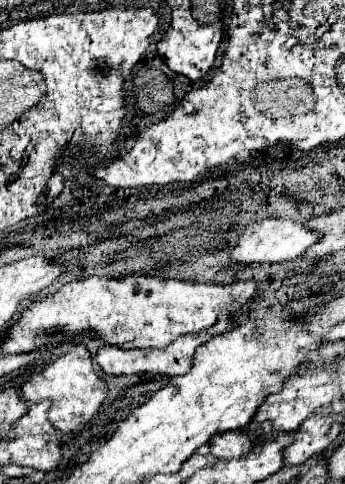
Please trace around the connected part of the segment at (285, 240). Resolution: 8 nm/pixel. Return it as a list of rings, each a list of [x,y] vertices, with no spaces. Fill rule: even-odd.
[[[263,219],[257,223],[251,223],[245,227],[243,235],[239,237],[237,245],[231,251],[231,257],[239,265],[251,265],[251,263],[283,263],[297,259],[305,253],[309,245],[313,245],[319,239],[317,233],[311,233],[303,223],[295,223],[291,219]]]

